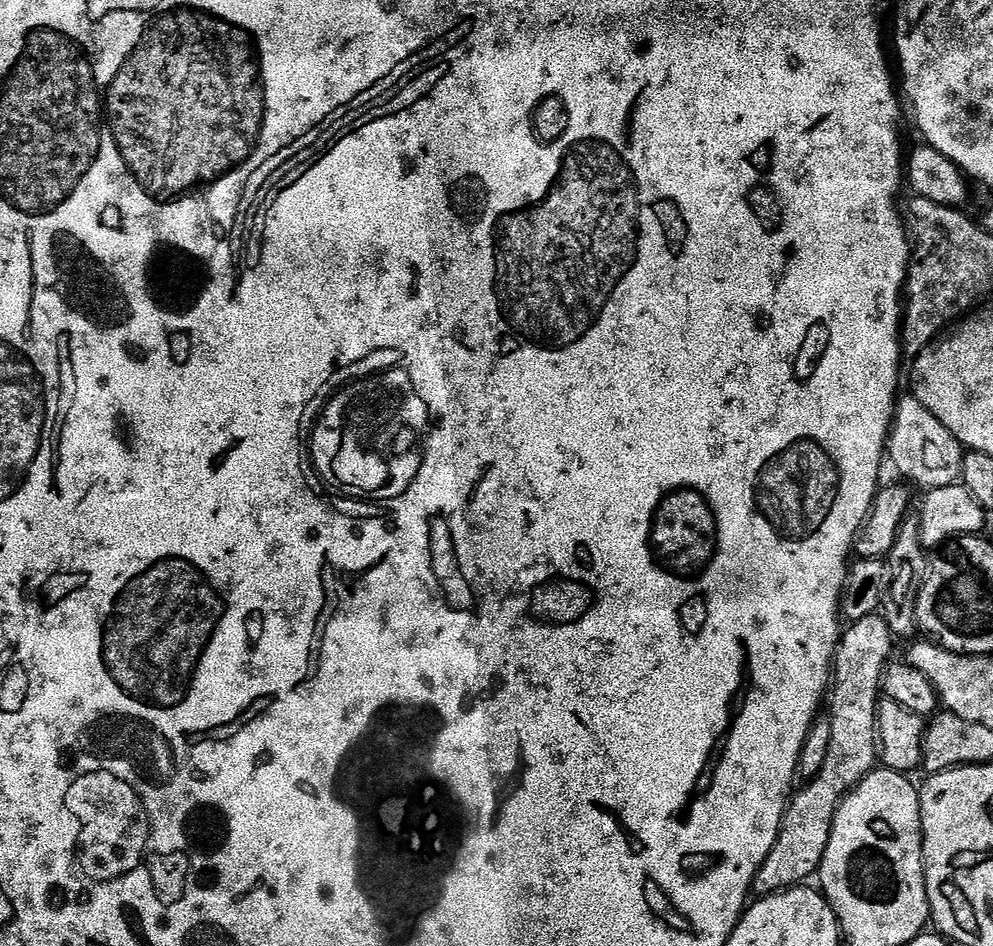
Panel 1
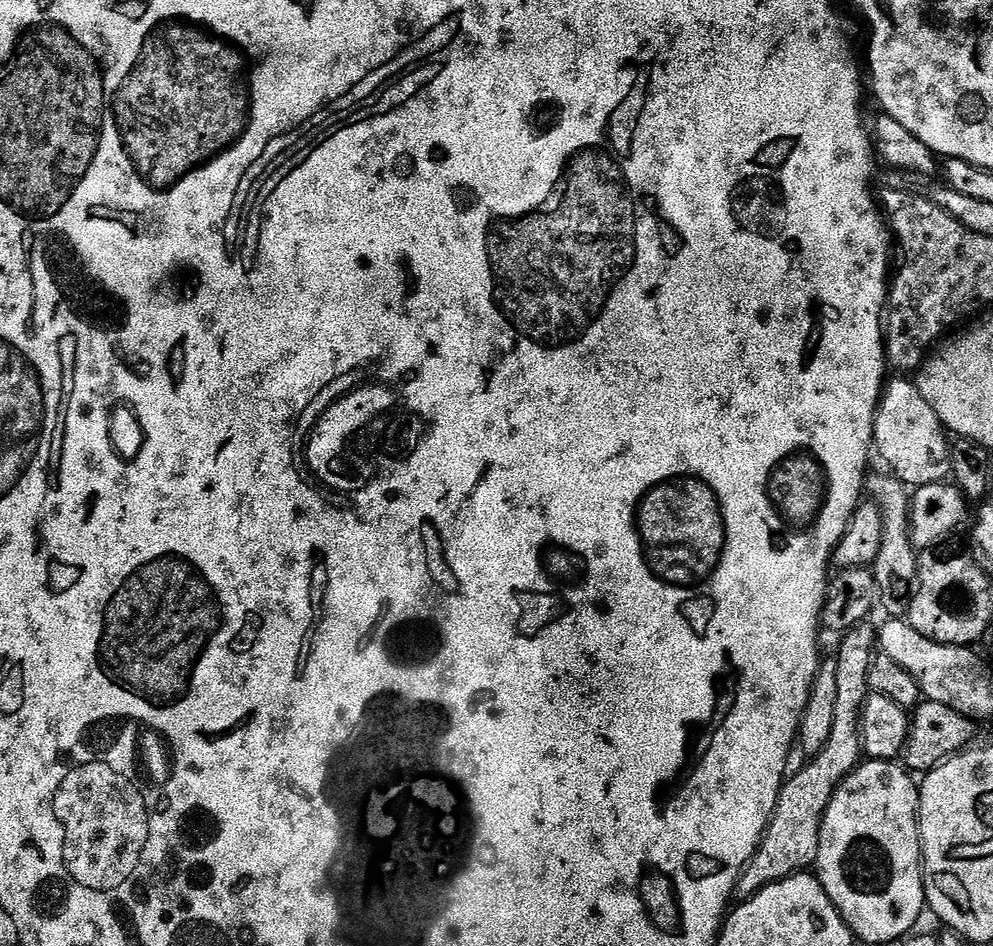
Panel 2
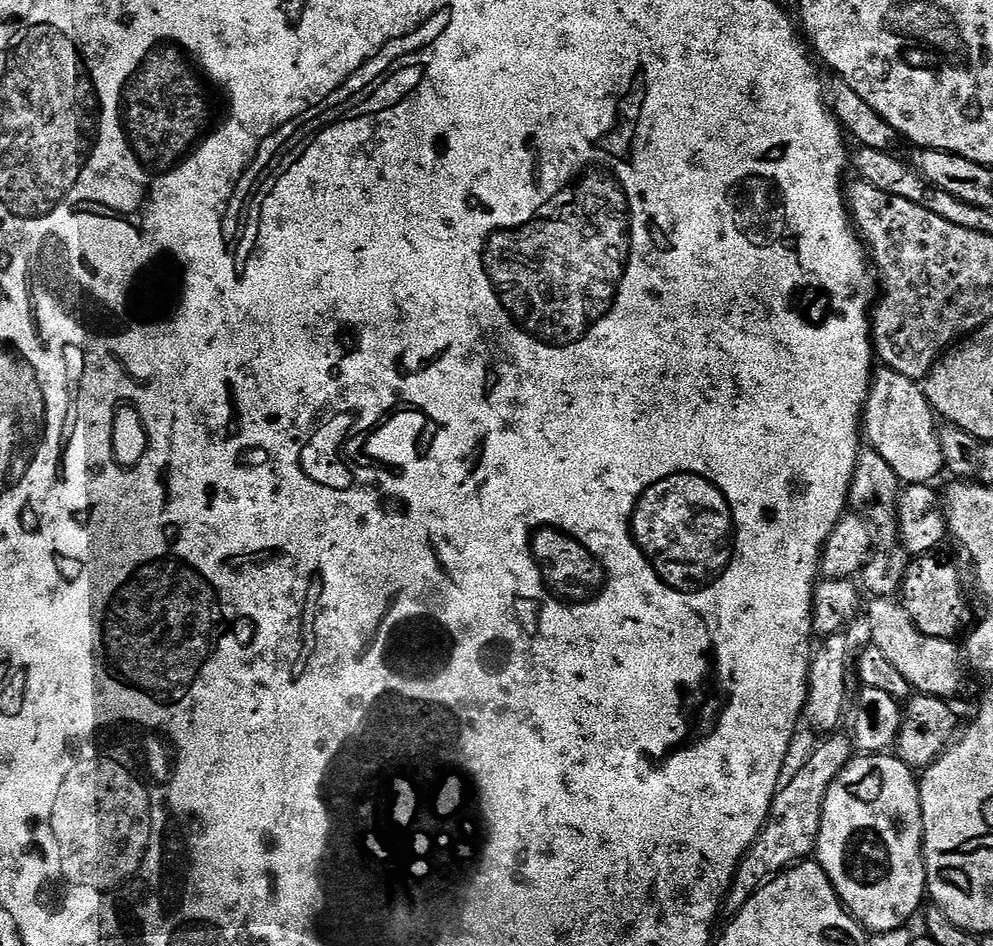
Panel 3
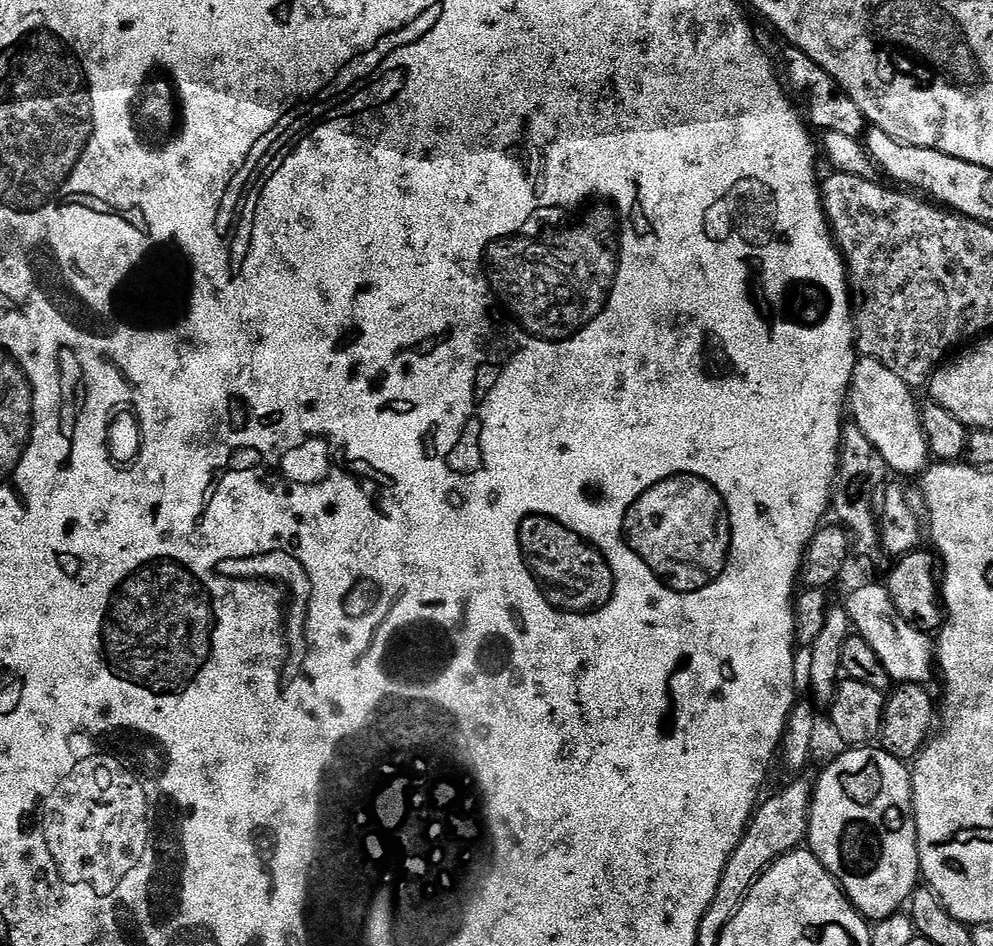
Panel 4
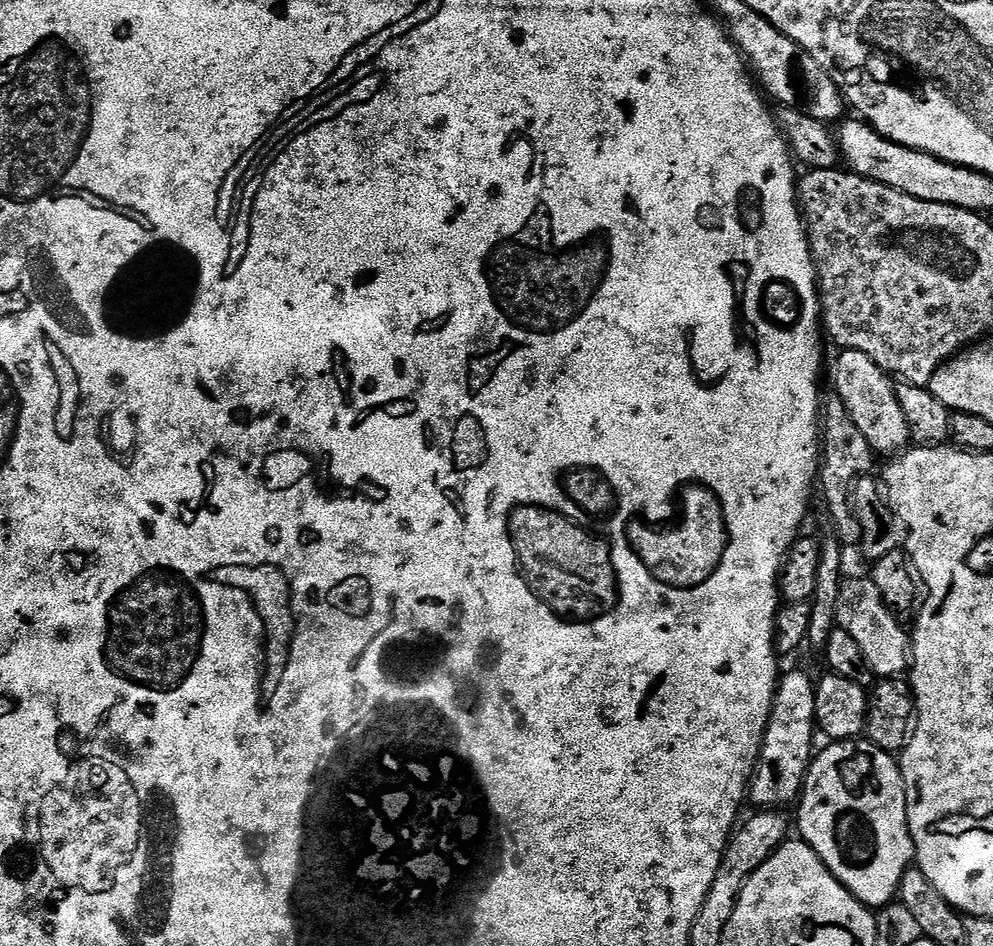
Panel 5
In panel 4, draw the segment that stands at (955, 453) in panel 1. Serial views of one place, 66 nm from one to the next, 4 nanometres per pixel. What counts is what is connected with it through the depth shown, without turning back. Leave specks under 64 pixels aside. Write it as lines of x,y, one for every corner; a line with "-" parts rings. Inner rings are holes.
863,356
857,359
852,368
852,383
846,393
846,404
847,407
852,407
851,423
856,424
858,430
862,430
867,440
882,455
888,468
893,473
914,474
916,476
927,467
930,453
920,424
920,408
918,404
915,404
914,396
913,389
903,382
898,374
891,373
882,363
870,359
868,356

